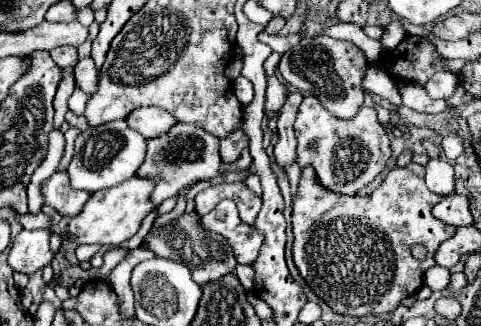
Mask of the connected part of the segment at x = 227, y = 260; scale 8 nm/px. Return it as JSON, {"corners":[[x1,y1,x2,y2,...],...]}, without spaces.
{"corners":[[197,211,183,213,181,217,173,219,169,225,165,225,161,229,151,229,145,235,143,243,155,255,167,257,167,259,173,259,173,261,187,265,193,273,195,283,199,283,199,285,205,285,205,281,215,281,215,279,223,277,225,273,231,273,237,265,227,239,219,233,211,233,211,231,203,229,201,227,201,215]]}

